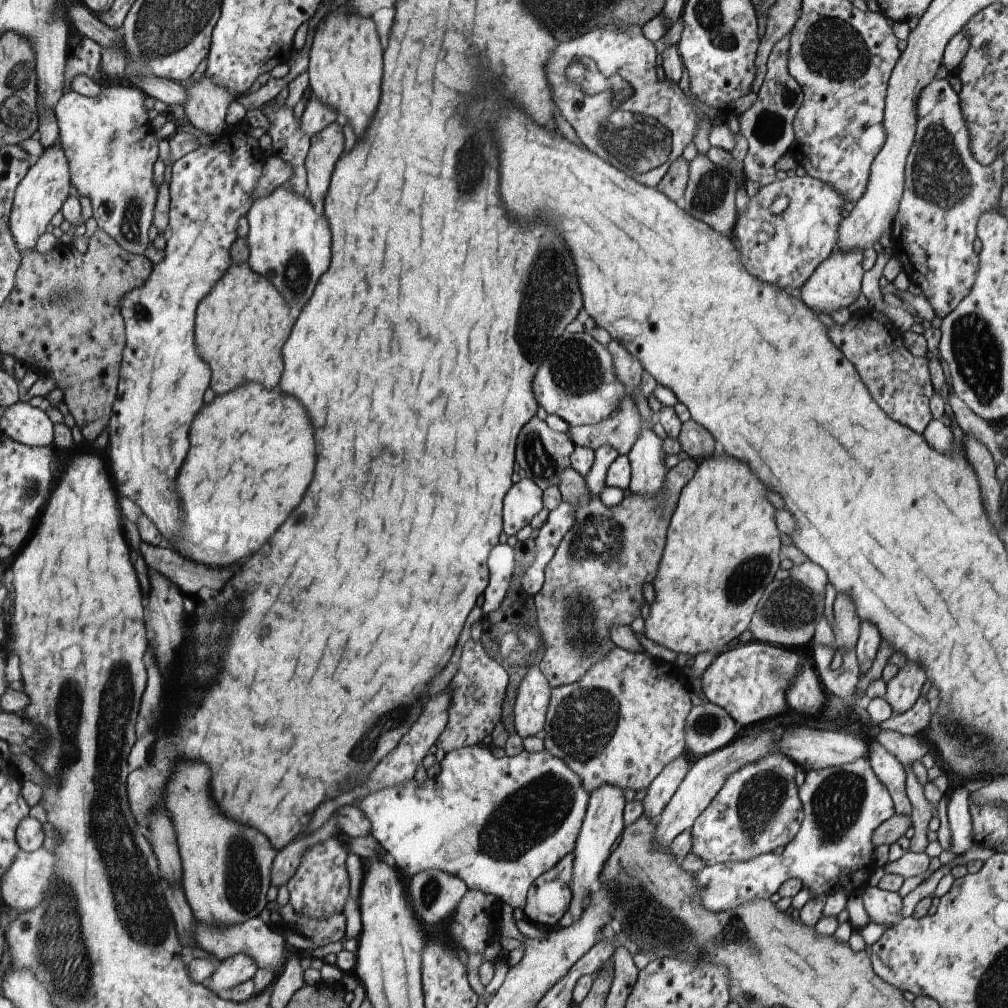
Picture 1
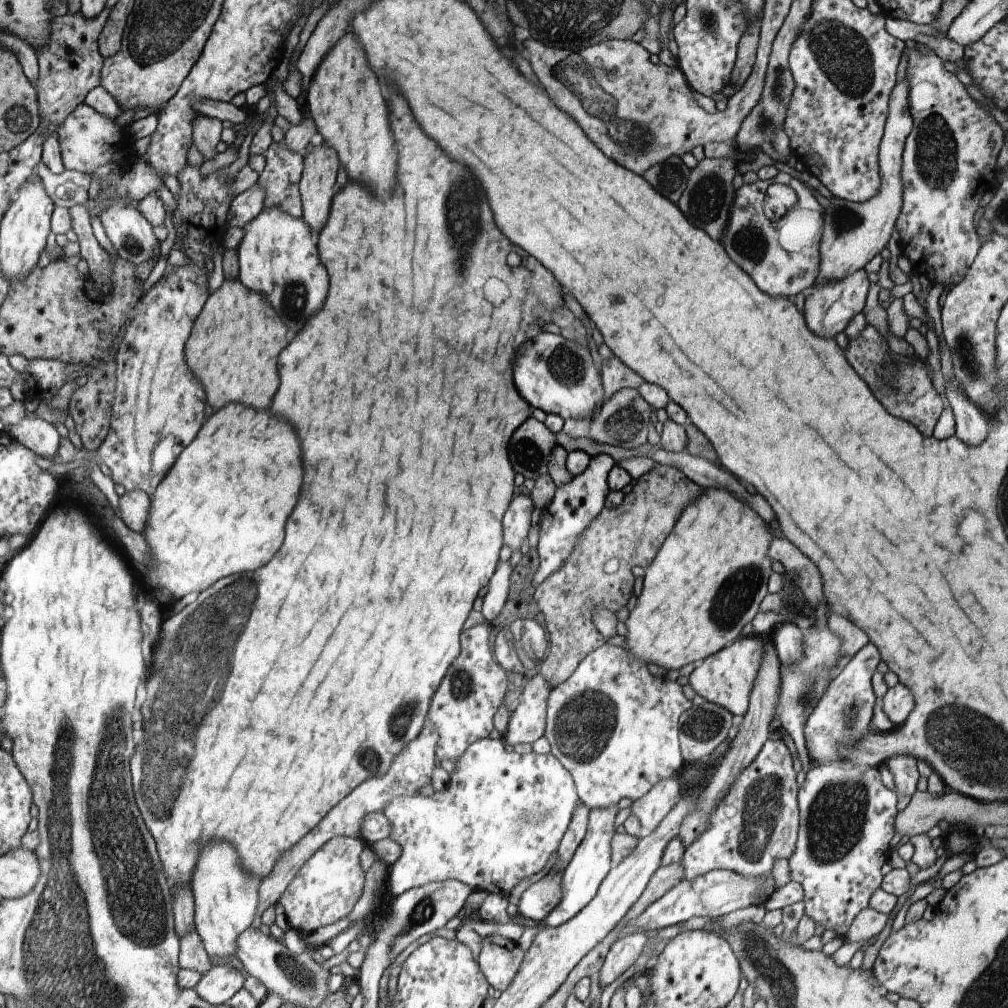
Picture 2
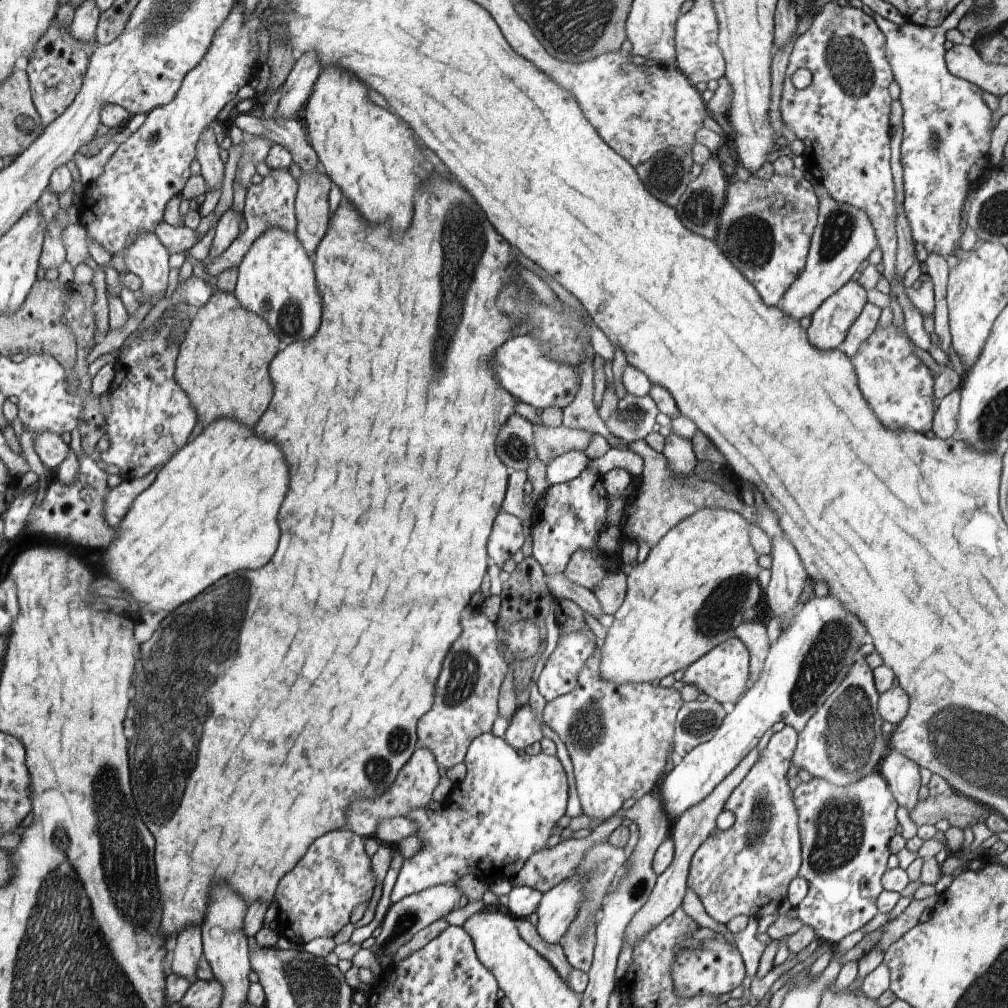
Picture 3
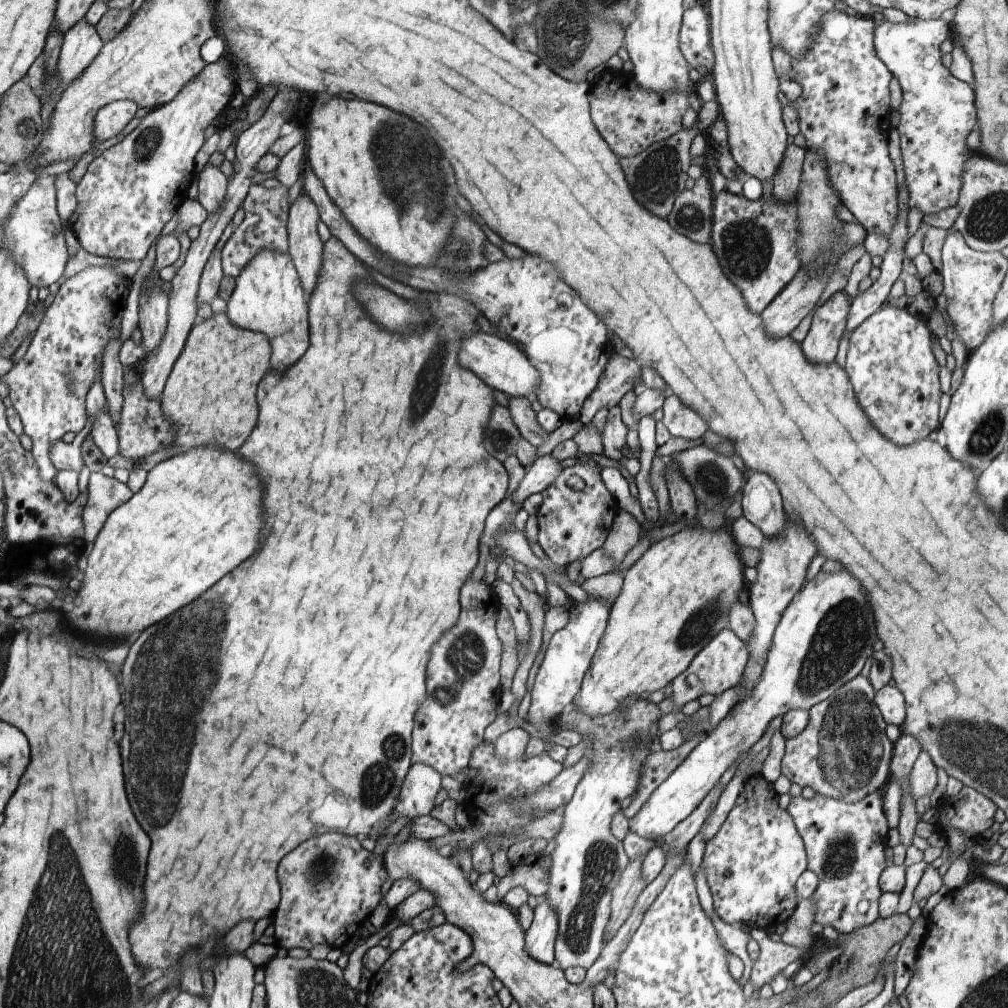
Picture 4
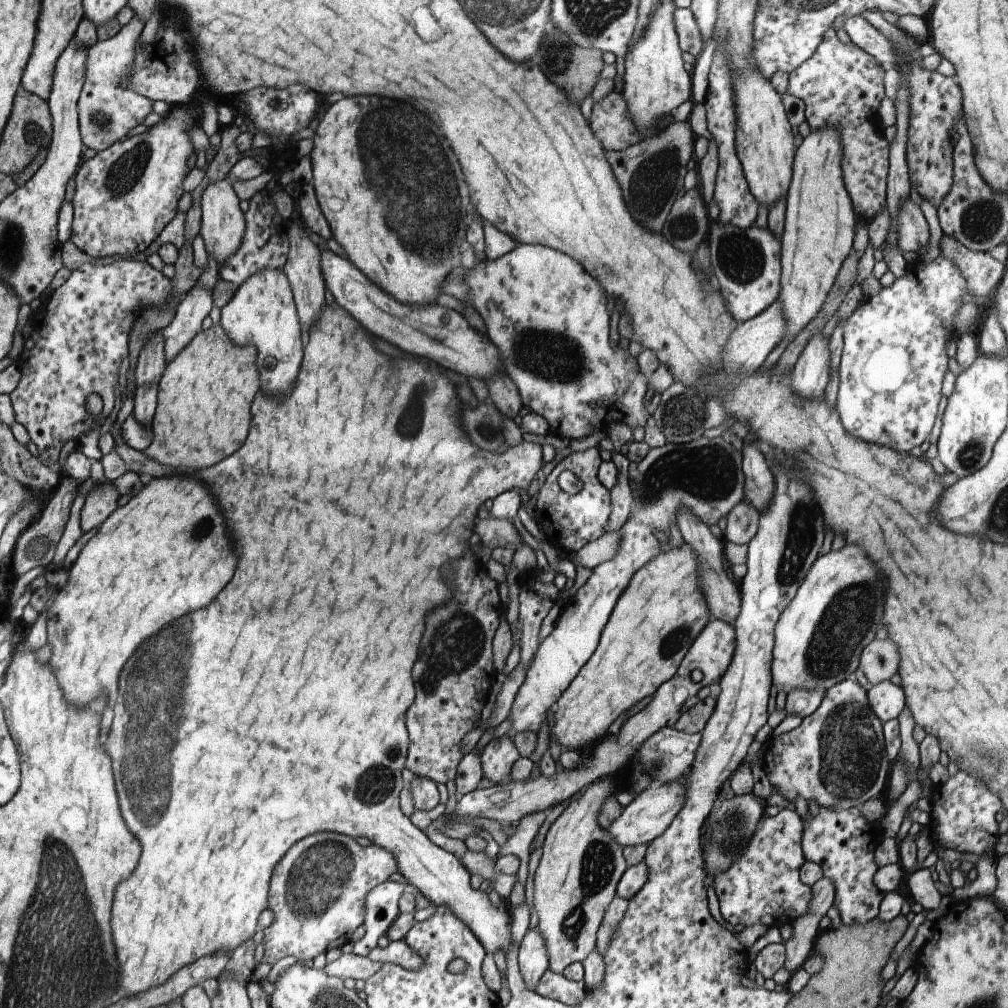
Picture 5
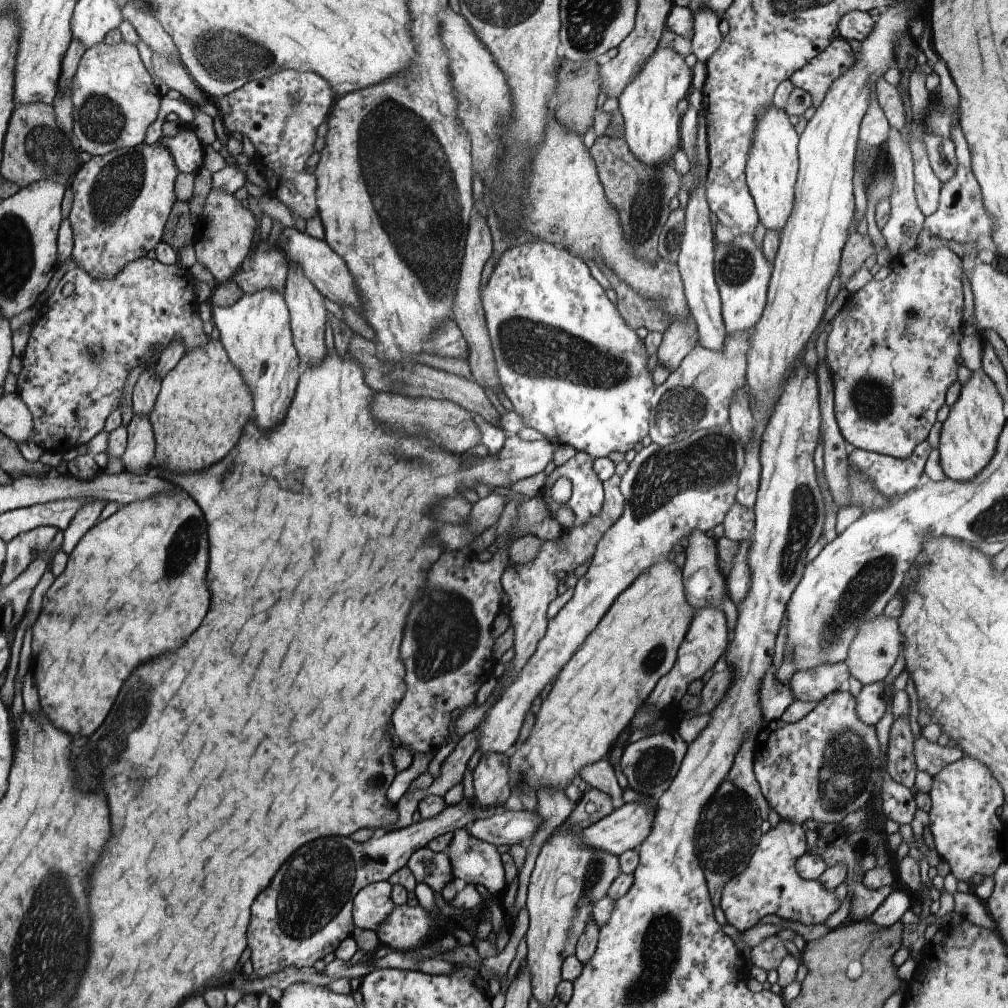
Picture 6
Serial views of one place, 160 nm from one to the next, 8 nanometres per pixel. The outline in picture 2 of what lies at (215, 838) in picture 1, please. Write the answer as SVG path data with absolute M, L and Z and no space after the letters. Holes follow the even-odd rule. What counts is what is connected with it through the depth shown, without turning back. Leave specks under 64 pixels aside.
M208 842L200 852L193 870L190 888L195 904L195 929L208 956L212 959L235 955L237 940L249 929L258 914L261 878L241 864L236 848L230 842Z

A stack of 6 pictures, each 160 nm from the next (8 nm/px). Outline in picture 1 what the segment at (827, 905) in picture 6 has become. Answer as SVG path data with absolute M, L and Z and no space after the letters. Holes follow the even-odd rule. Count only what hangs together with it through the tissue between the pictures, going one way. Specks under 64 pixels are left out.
M773 751L731 774L722 790L694 821L691 828L691 851L703 858L707 865L713 865L726 861L747 861L760 854L774 852L776 848L792 842L804 818L799 788L794 781L797 769L798 766L786 755Z

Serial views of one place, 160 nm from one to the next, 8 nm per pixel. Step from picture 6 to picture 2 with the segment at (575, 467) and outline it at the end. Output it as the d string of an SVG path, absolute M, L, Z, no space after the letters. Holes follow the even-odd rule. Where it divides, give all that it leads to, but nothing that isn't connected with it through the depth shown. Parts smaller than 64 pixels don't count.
M607 453L591 456L588 468L575 476L569 483L555 487L550 504L543 510L539 522L539 567L533 576L535 588L548 578L556 569L562 568L575 550L578 537L587 529L592 519L605 507L609 470L616 464L614 458Z

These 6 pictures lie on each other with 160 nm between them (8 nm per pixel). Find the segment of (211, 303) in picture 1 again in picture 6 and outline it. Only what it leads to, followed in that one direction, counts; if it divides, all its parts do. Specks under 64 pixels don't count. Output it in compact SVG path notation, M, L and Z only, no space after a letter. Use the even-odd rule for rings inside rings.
M210 339L204 346L188 349L178 364L161 380L161 390L149 418L156 434L154 463L163 471L198 472L222 458L236 446L242 436L242 428L252 414L252 392L244 382L240 370L228 360L228 351L221 339Z

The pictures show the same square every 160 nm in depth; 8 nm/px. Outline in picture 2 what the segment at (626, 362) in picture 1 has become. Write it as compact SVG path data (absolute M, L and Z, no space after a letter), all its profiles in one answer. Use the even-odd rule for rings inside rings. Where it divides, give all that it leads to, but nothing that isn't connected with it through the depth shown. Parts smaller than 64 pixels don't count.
M613 355L610 360L603 360L601 381L605 390L604 401L607 401L624 387L636 387L638 379L631 368L628 368L616 355Z

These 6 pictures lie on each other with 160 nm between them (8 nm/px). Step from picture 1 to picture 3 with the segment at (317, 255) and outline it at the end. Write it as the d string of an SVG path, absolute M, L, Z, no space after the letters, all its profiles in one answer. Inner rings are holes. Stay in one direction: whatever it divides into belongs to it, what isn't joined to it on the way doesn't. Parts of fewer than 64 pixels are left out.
M279 226L264 231L237 266L237 283L233 292L246 310L254 311L270 322L282 338L280 348L310 338L320 328L323 300L315 264L310 262L308 251L294 231Z

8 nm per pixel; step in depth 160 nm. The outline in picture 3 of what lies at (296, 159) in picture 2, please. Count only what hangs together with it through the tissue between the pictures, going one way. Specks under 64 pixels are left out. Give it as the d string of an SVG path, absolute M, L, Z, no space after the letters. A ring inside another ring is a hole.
M289 167L284 169L272 169L270 174L262 178L259 184L251 184L247 188L245 197L245 205L243 209L243 218L246 220L246 230L239 234L228 248L217 257L208 256L205 261L205 269L208 274L218 275L223 270L236 267L241 264L245 258L245 254L249 252L249 248L258 237L262 236L263 232L270 227L279 226L287 231L297 229L296 215L296 198L297 198L298 182Z

